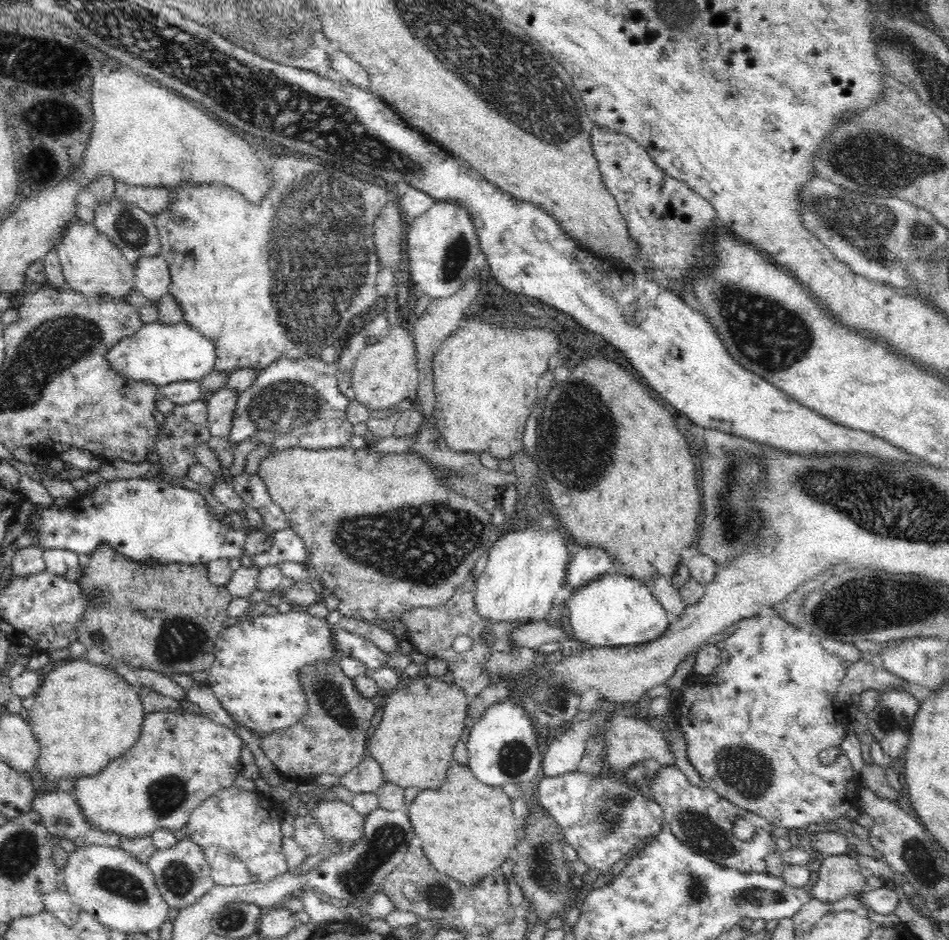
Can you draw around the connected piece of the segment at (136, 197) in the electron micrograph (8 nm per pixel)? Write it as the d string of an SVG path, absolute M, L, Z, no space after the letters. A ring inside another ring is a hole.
M118 182L115 187L115 197L122 202L127 202L145 210L153 216L168 208L170 189L166 187L140 187L130 186L126 183Z

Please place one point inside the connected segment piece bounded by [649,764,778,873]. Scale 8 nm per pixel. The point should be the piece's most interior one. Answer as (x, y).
(702, 819)

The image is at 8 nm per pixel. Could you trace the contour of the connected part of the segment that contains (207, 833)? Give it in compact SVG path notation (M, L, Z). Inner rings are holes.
M232 785L215 792L192 811L186 824L186 834L204 852L211 877L216 885L240 886L268 882L290 869L282 851L283 836L280 824L283 815L280 803L271 796L264 795L258 790L248 791Z

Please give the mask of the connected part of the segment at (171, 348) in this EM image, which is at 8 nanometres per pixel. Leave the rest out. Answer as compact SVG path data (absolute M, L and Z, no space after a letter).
M159 321L144 324L136 334L121 338L107 353L112 370L122 377L144 381L158 388L181 381L200 381L210 374L216 360L215 344L187 322L168 325Z

